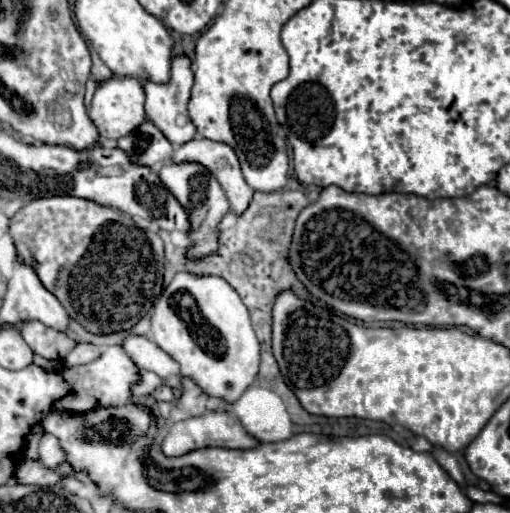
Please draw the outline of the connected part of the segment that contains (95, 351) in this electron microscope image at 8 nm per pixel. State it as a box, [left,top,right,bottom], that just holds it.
[63,343,101,367]

